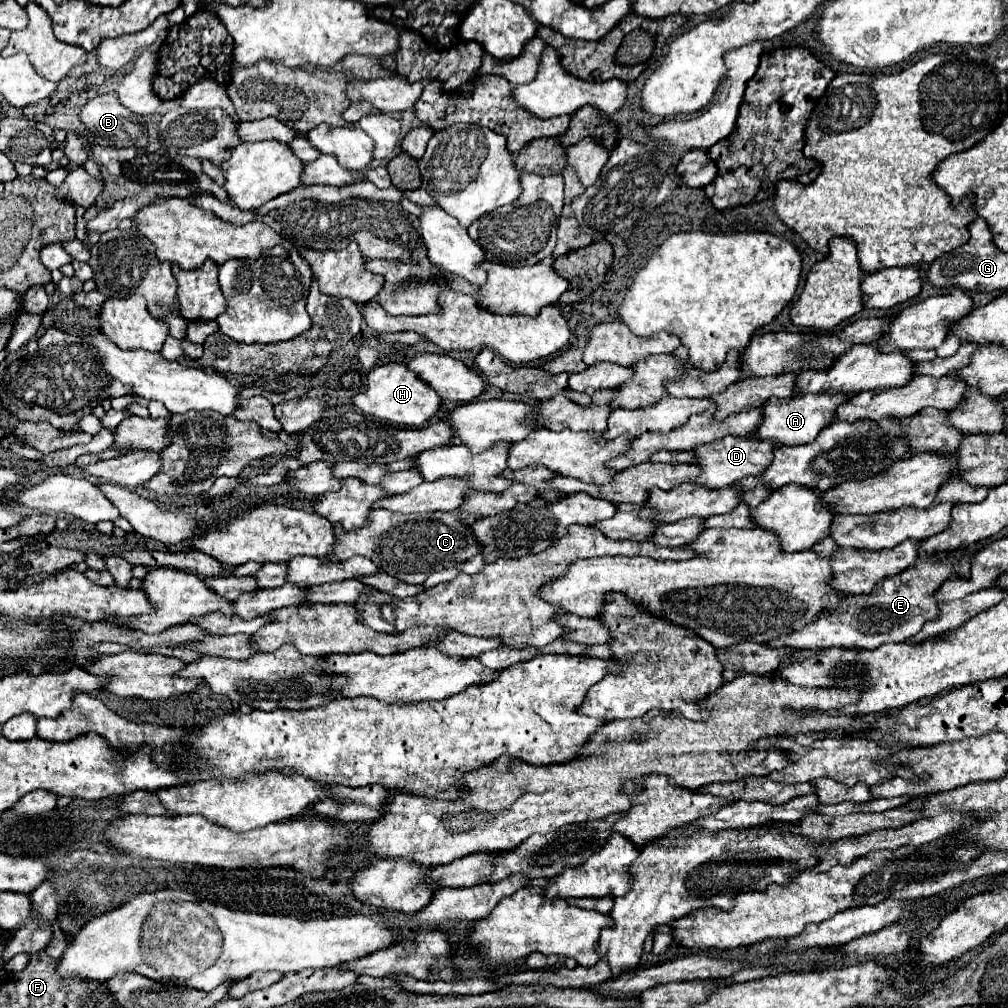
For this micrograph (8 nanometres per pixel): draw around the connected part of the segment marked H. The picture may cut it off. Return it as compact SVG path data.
M387 362L387 364L375 366L367 374L367 390L365 392L359 392L353 398L353 404L365 416L373 416L373 418L377 418L381 422L389 422L389 424L395 424L395 426L421 428L439 410L441 396L433 388L429 388L427 384L423 384L423 380L417 378L405 364Z

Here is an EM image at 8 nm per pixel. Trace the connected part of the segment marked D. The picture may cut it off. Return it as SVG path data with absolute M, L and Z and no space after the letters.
M725 436L715 440L713 444L703 444L695 448L695 464L703 468L701 476L697 478L699 484L707 488L721 488L735 484L741 478L751 474L763 474L773 462L773 448L777 444L773 440L759 440L757 436Z

